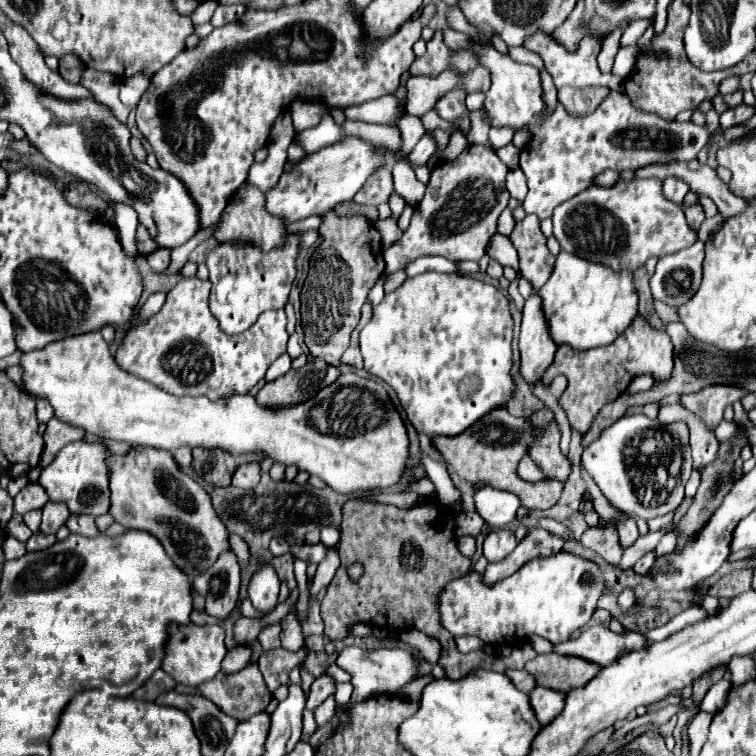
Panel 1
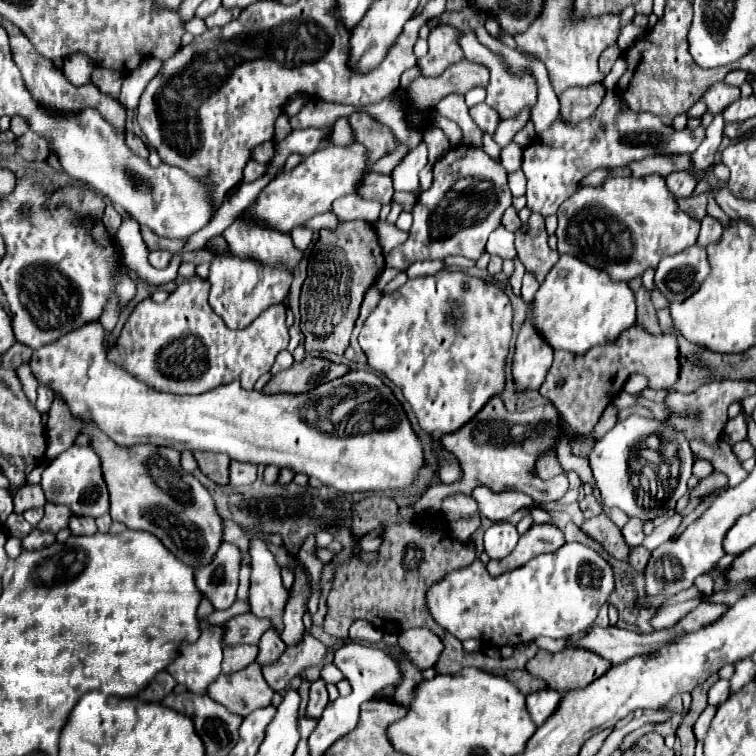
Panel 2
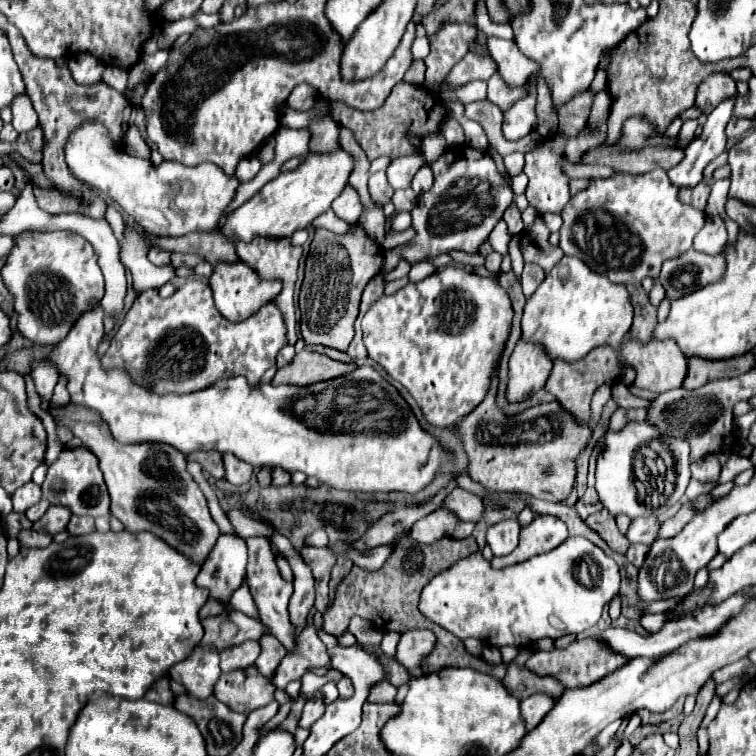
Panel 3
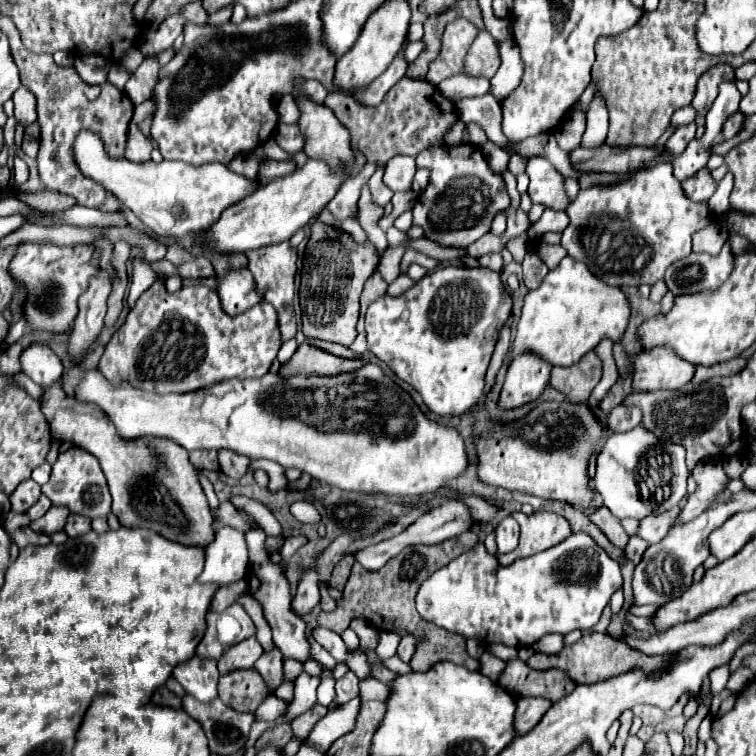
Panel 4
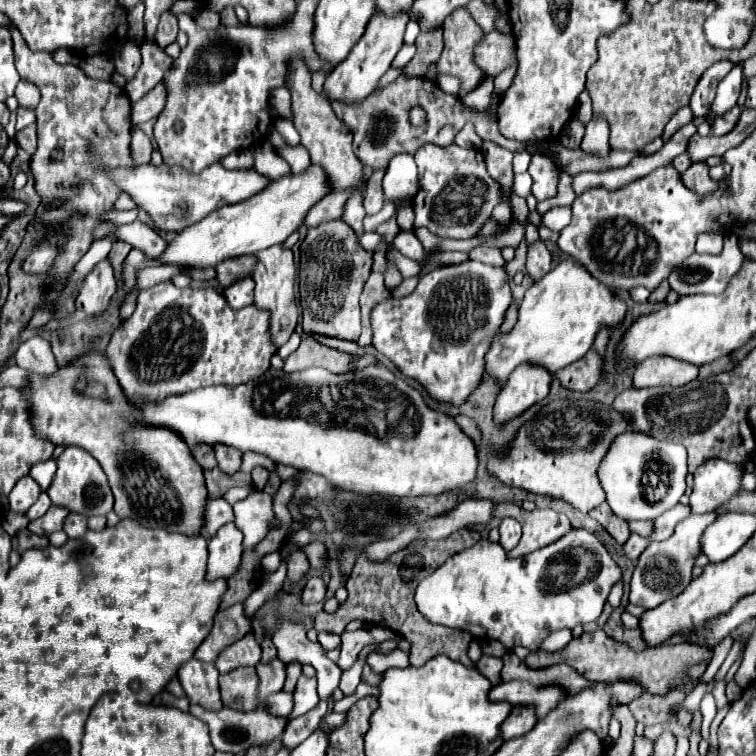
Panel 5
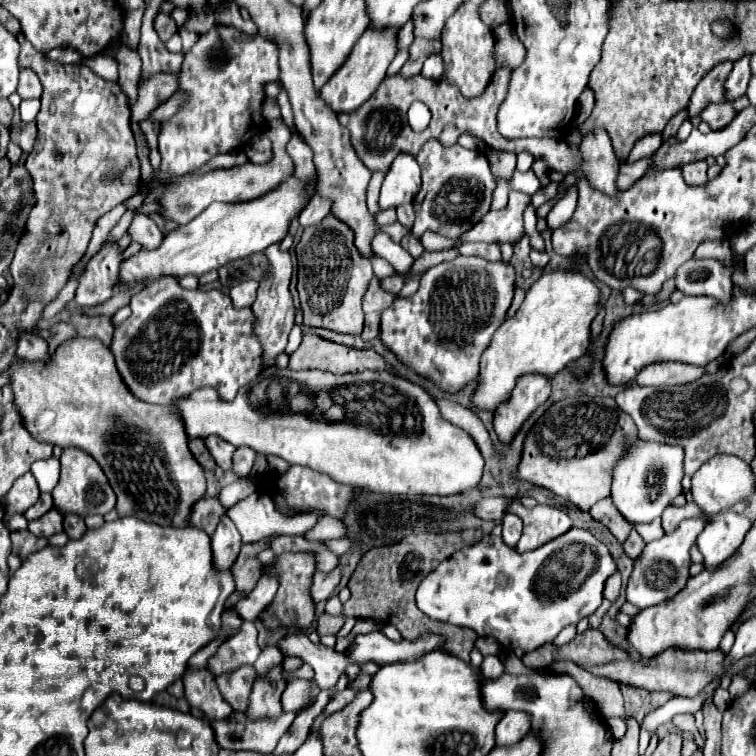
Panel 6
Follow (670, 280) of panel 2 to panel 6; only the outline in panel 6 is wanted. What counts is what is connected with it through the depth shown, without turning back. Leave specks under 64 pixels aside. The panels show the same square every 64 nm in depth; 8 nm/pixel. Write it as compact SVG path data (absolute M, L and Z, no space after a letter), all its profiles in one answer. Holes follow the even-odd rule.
M688 260L676 272L676 286L686 296L712 296L722 304L732 300L732 272L718 260Z

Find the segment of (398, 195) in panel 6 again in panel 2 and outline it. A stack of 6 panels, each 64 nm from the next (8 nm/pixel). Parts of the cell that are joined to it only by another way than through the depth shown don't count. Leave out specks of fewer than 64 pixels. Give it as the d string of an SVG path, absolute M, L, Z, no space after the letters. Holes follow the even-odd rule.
M424 142L410 150L402 160L400 164L392 170L392 182L394 182L394 190L404 190L404 192L416 192L418 188L418 172L426 166L426 146Z

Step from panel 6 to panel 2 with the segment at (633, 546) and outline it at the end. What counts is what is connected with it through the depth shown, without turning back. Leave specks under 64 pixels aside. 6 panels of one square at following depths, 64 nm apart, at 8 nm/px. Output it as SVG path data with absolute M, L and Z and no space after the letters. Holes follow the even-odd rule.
M636 546L630 550L630 556L628 556L628 562L638 570L642 572L646 568L646 562L650 558L650 550L646 550L644 546Z

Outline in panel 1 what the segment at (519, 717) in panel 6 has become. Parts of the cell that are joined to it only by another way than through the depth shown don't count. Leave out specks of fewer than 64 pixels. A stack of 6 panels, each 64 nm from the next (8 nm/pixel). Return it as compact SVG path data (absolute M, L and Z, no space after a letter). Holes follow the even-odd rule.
M538 686L528 696L530 696L530 704L532 704L532 710L534 710L538 722L544 726L560 714L560 710L564 708L564 696L566 694Z

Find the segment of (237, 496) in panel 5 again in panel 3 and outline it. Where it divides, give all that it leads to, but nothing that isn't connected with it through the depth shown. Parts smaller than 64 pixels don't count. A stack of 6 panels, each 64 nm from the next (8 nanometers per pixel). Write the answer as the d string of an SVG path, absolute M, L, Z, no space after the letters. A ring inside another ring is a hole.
M267 524L268 528L272 530L270 542L272 546L286 556L286 560L292 566L294 572L294 594L290 598L290 620L292 624L302 630L306 626L306 618L310 614L310 610L314 608L314 600L316 600L316 580L312 576L312 570L306 566L306 562L300 558L300 554L294 550L294 546L276 532L276 528Z

